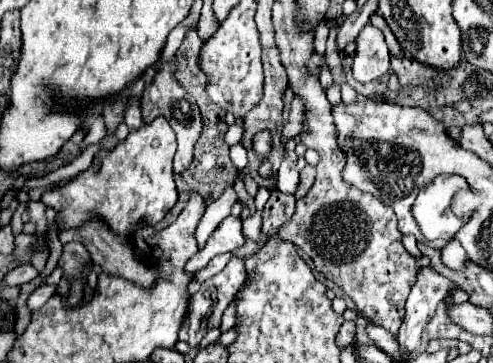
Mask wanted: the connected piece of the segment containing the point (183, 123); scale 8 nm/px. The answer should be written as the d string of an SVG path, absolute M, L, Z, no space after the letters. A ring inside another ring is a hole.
M174 58L162 66L162 70L154 76L152 84L142 92L140 106L142 106L144 122L152 122L156 116L164 116L170 122L172 130L176 132L176 140L178 140L178 150L174 156L174 172L186 170L186 166L190 166L190 162L192 162L194 144L202 134L202 116L200 116L198 104L174 78Z

